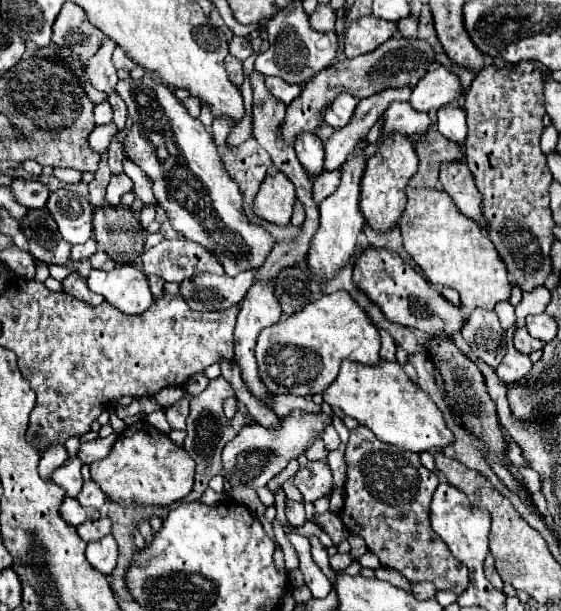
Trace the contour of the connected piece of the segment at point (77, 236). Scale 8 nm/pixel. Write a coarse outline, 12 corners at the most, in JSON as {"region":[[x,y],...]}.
{"region":[[71,190],[51,192],[45,208],[69,244],[93,236],[93,208]]}

